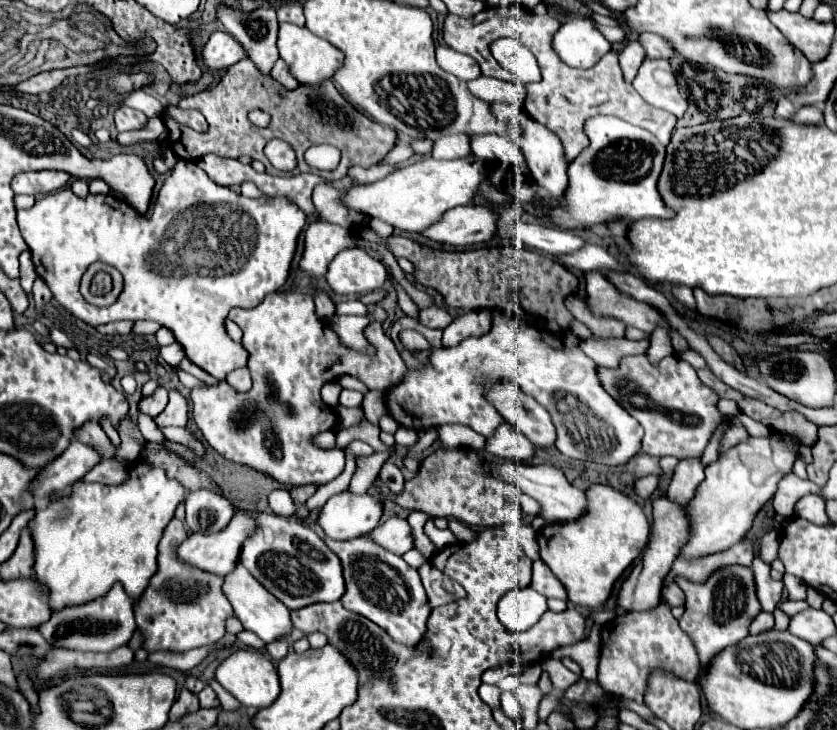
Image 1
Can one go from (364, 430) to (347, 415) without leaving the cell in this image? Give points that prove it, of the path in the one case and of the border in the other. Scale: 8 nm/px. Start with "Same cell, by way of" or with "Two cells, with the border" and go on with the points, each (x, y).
Two cells, with the border (336, 432), (342, 431), (343, 429), (353, 426), (355, 423), (358, 423), (364, 417)

